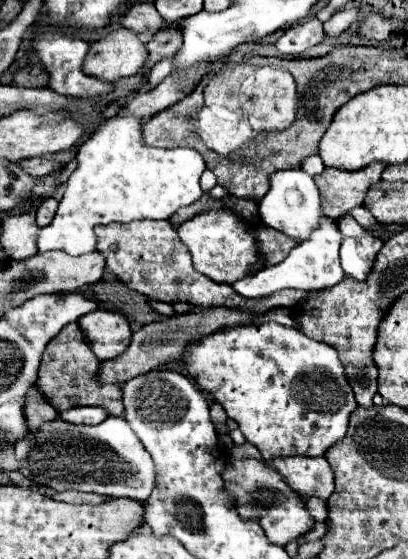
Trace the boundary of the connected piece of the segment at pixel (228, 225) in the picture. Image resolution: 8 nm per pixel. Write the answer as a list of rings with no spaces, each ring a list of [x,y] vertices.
[[[227,208],[221,210],[207,210],[197,214],[195,218],[183,222],[179,228],[181,242],[189,248],[193,256],[193,266],[197,272],[209,276],[215,282],[233,284],[247,276],[249,266],[253,266],[259,258],[257,246],[255,246],[255,232],[257,226],[247,224],[237,214],[233,214]]]

